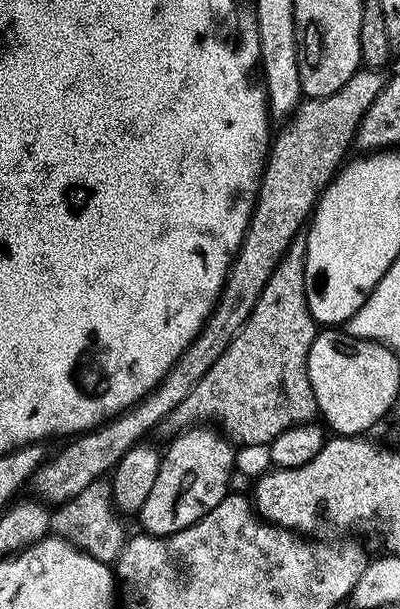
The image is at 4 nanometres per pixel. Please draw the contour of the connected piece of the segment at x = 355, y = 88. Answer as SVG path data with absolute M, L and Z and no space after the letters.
M362 68L336 94L326 100L303 99L292 115L285 121L282 133L277 133L270 145L266 167L262 170L262 185L258 188L258 199L254 213L250 216L250 225L246 237L242 240L238 254L230 265L230 272L218 303L210 313L206 325L198 332L196 339L186 348L174 369L165 380L141 403L105 424L99 425L77 438L71 439L63 452L49 457L42 467L30 477L29 487L34 487L33 494L46 506L67 504L76 494L81 494L88 486L95 486L102 475L109 473L138 444L147 439L153 428L157 429L188 394L192 386L212 370L216 358L232 346L232 338L244 330L244 322L252 314L260 294L272 278L272 270L288 250L292 241L299 239L300 233L307 227L318 205L318 197L326 185L334 179L336 169L347 159L346 151L355 143L356 133L364 114L376 102L384 87L381 71Z

